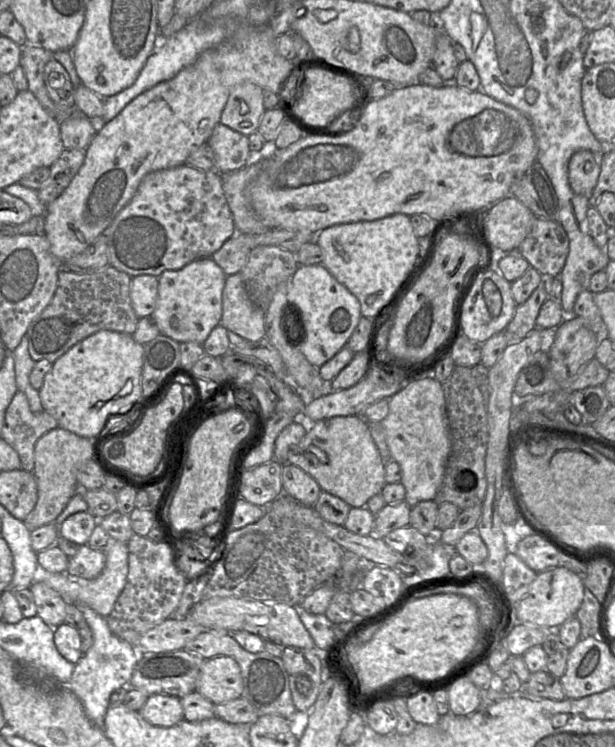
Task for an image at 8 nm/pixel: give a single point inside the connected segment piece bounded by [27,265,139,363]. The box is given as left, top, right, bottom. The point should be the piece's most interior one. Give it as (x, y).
(83, 304)

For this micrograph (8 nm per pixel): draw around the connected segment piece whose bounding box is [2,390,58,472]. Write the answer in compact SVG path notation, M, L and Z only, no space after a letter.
M18 390L6 411L2 438L18 453L21 468L33 472L37 441L57 427L54 417L46 411L34 412L26 395Z

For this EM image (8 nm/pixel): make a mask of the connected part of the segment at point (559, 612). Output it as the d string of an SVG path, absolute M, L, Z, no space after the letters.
M557 566L539 572L530 584L526 595L515 604L518 623L557 630L566 620L576 616L584 598L584 591L583 581L565 566Z

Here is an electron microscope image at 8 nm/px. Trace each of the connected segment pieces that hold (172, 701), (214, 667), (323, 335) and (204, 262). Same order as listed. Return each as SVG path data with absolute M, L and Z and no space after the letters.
M151 695L138 713L157 727L172 727L184 719L180 698L168 695Z
M228 656L203 661L196 691L213 705L242 697L243 680L238 663Z
M323 264L299 265L287 282L287 299L289 304L285 310L300 317L294 330L295 337L302 339L299 349L317 368L346 345L362 316L357 297L338 282Z
M211 257L196 259L179 270L165 270L159 277L158 297L153 317L160 334L181 342L203 344L210 332L220 324L222 317L222 292L226 275Z

